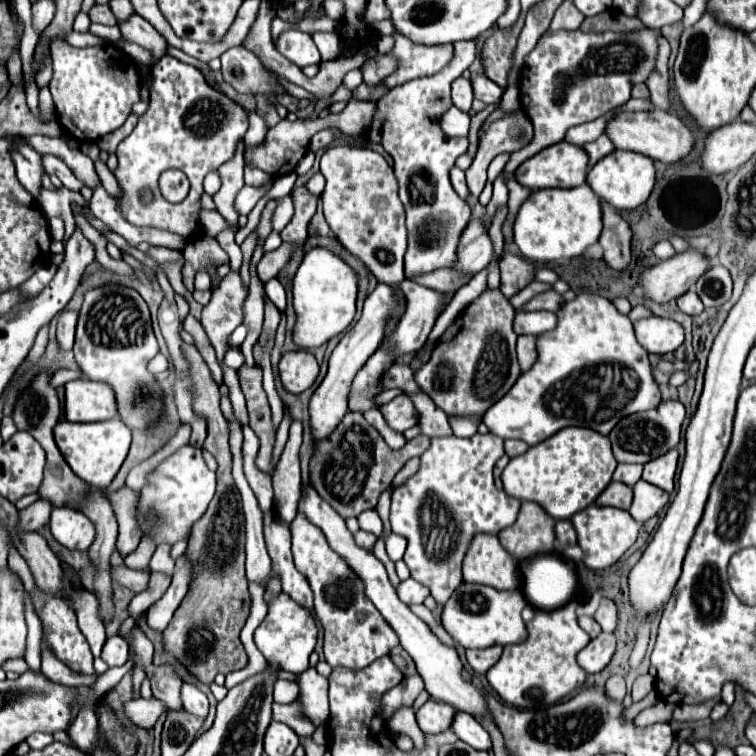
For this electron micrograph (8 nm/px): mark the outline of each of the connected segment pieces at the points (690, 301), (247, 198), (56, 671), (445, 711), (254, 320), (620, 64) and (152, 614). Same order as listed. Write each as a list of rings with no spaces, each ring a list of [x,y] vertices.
[[[695,291],[683,293],[683,295],[677,299],[677,305],[679,305],[679,309],[681,309],[683,313],[687,313],[687,315],[691,315],[691,317],[695,317],[695,315],[699,315],[699,313],[703,311],[703,303],[699,301],[699,297],[697,297]]]
[[[265,187],[265,189],[241,189],[241,191],[237,193],[237,197],[235,197],[233,207],[235,207],[237,213],[249,215],[249,211],[255,207],[255,203],[257,203],[261,197],[265,197],[267,193],[269,193],[269,187]]]
[[[43,647],[43,663],[41,663],[41,671],[55,683],[61,683],[61,685],[69,685],[69,687],[79,687],[79,685],[87,685],[91,687],[99,673],[95,675],[81,675],[81,673],[75,673],[71,671],[67,665],[63,665],[59,659],[55,659],[53,653],[49,653],[45,647]]]
[[[427,701],[419,711],[417,711],[417,723],[423,729],[423,733],[437,735],[447,729],[451,729],[455,717],[455,709],[451,705]]]
[[[251,269],[251,287],[243,303],[243,325],[249,333],[241,345],[241,351],[248,367],[254,366],[253,345],[257,342],[263,325],[263,283],[259,281],[255,269]]]
[[[639,29],[627,33],[583,33],[575,31],[547,31],[537,41],[535,49],[525,57],[525,65],[519,73],[519,99],[521,109],[533,121],[535,137],[519,153],[511,153],[505,167],[509,203],[523,203],[529,197],[529,189],[519,185],[513,171],[541,149],[563,141],[565,133],[573,125],[593,121],[613,107],[623,105],[631,97],[631,89],[637,83],[645,83],[655,71],[659,53],[659,29]]]
[[[183,553],[177,557],[175,561],[175,573],[173,573],[173,581],[169,585],[169,589],[165,591],[165,595],[153,603],[147,611],[147,623],[151,629],[157,631],[165,631],[165,627],[169,625],[175,609],[179,607],[179,603],[183,601],[189,583],[191,583],[191,575],[193,575],[193,565],[191,559]]]

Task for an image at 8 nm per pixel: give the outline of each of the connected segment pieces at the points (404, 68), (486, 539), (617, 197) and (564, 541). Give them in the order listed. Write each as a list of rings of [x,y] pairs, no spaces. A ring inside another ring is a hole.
[[[395,35],[395,47],[391,51],[399,59],[399,69],[385,77],[383,83],[389,87],[401,85],[405,81],[417,79],[417,77],[427,77],[437,73],[451,61],[453,57],[453,45],[415,45],[413,41],[407,41],[403,35]]]
[[[473,535],[463,559],[463,581],[481,583],[495,589],[519,587],[517,563],[503,549],[497,535]]]
[[[617,149],[611,155],[603,157],[603,161],[599,161],[595,167],[591,167],[591,171],[587,173],[587,183],[601,199],[605,199],[615,209],[631,211],[635,207],[643,205],[647,201],[647,197],[651,195],[651,189],[655,185],[655,167],[653,167],[651,159],[647,159],[639,153]]]
[[[569,519],[557,521],[557,523],[555,523],[555,533],[557,533],[557,539],[559,539],[559,543],[561,543],[563,547],[577,543],[577,535],[575,535],[573,523],[571,523]]]

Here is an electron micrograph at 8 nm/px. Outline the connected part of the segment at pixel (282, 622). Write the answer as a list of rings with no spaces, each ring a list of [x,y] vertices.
[[[281,593],[269,607],[267,617],[255,629],[255,645],[265,655],[269,663],[281,665],[285,671],[303,673],[309,667],[309,655],[313,653],[317,643],[317,625],[313,613],[301,605],[297,605],[291,597]]]

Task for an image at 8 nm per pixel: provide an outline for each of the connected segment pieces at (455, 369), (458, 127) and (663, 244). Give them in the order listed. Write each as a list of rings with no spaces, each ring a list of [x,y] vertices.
[[[487,289],[439,337],[431,359],[415,373],[415,381],[447,415],[483,415],[515,385],[521,369],[515,355],[513,317],[515,309],[503,293]]]
[[[451,107],[441,117],[441,129],[447,131],[447,135],[451,137],[463,137],[469,133],[469,115],[459,111],[457,107]]]
[[[659,241],[659,243],[653,247],[653,253],[655,253],[655,257],[659,257],[661,261],[665,261],[665,259],[669,259],[669,257],[675,255],[675,249],[671,247],[669,241]]]

